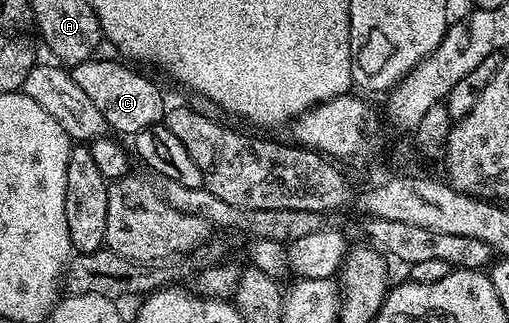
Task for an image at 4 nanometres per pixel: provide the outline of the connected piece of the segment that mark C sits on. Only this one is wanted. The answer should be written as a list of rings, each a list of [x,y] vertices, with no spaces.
[[[92,58],[74,65],[70,69],[73,82],[89,94],[89,99],[97,110],[105,118],[108,129],[112,133],[128,132],[134,134],[145,130],[149,126],[160,123],[165,115],[165,103],[163,104],[163,92],[147,76],[134,72],[132,65],[118,64],[115,60],[99,60]]]

